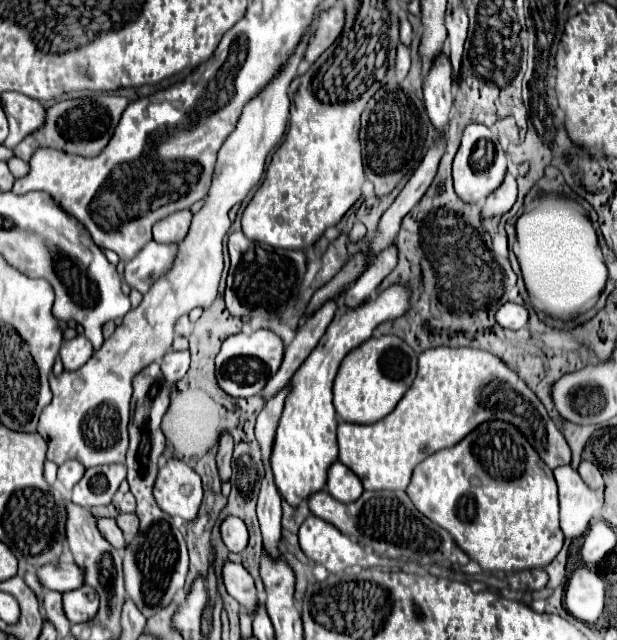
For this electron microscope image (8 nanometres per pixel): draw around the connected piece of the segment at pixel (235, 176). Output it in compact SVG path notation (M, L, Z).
M310 32L304 34L296 56L288 60L280 76L272 80L252 102L242 110L236 130L228 136L218 152L212 186L204 206L192 216L190 230L180 242L176 264L164 280L144 294L138 308L130 310L116 332L104 340L102 348L76 372L64 370L60 376L50 374L52 402L44 408L38 422L38 434L48 444L46 458L58 466L66 460L80 460L86 468L124 462L128 448L128 418L132 398L132 376L150 362L162 360L174 340L174 324L180 316L188 314L196 306L208 308L218 296L218 282L222 274L222 240L230 228L228 210L242 202L246 194L260 182L268 152L280 142L288 122L288 86L296 76L296 68L304 56L304 48Z

